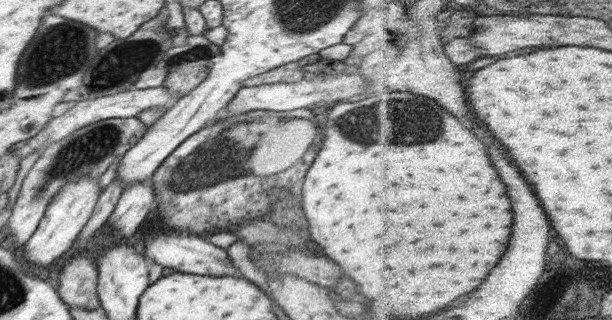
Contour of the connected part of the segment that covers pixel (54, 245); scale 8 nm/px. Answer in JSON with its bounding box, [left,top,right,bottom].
[18,175,101,267]

